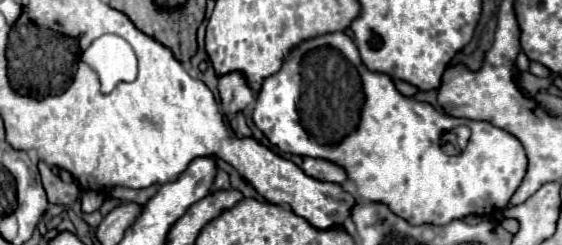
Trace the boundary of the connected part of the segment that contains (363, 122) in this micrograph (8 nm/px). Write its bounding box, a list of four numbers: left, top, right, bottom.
[254,33,528,225]

